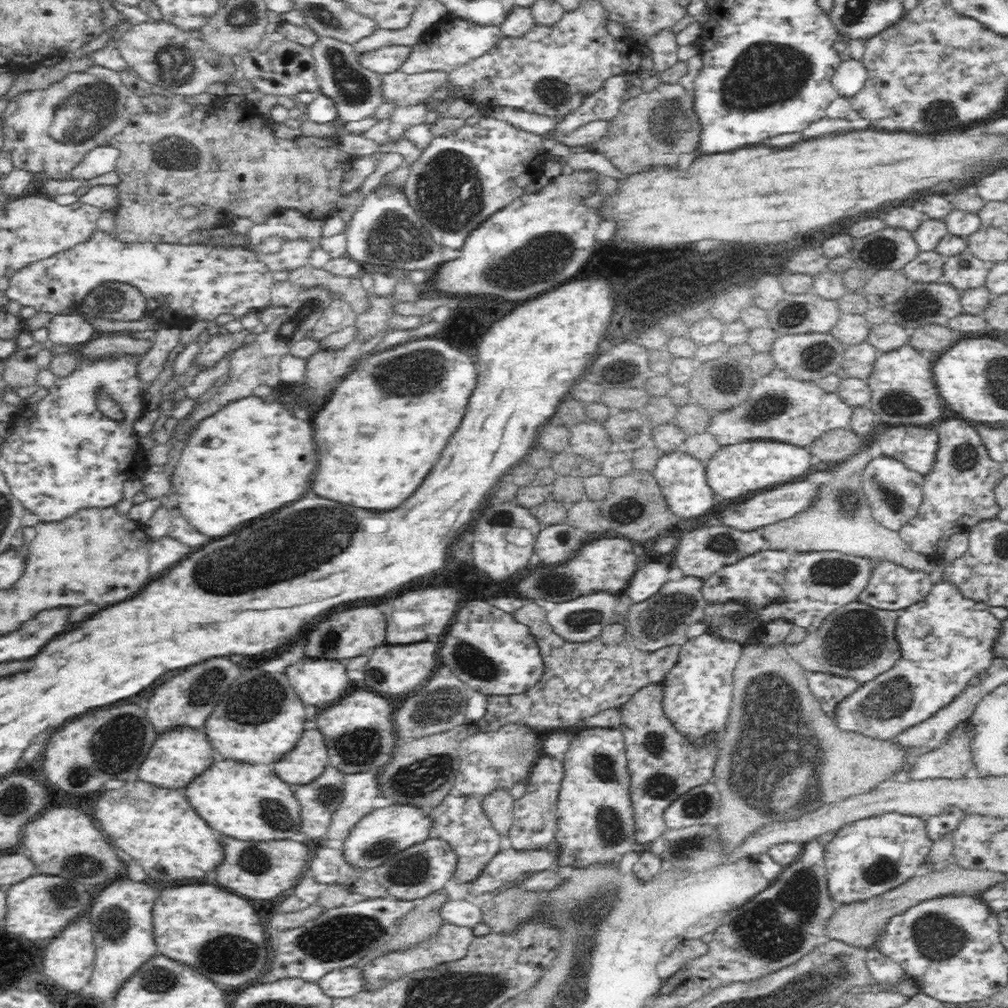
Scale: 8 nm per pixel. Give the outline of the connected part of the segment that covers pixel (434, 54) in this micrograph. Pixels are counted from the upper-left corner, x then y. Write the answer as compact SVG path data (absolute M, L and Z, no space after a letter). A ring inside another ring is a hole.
M451 16L435 22L423 36L413 45L414 50L401 66L400 70L406 74L418 74L440 70L452 72L455 68L482 56L494 48L498 40L504 38L499 26L479 25L460 17Z

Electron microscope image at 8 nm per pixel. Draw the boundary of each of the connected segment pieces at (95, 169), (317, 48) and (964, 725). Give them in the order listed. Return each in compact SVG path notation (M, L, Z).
M101 146L90 150L84 160L73 170L74 179L90 179L102 176L106 172L117 171L116 162L120 158L120 150L112 146Z
M320 37L320 40L314 44L311 55L315 60L318 93L332 99L337 118L344 120L344 123L373 117L378 107L386 102L382 94L383 74L362 66L352 45L344 44L334 38Z
M970 719L958 722L948 738L938 747L914 760L906 779L923 781L957 778L956 780L960 781L966 778L968 770L977 770L971 749L974 736L976 732Z

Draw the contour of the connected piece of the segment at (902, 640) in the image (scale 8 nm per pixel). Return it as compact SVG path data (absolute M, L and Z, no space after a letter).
M942 581L934 584L922 601L902 609L896 618L894 628L894 636L900 651L899 659L890 670L870 682L863 683L855 693L838 703L834 714L837 726L842 728L842 731L862 733L870 739L892 740L906 728L930 718L940 708L950 704L969 684L972 676L978 676L995 661L990 648L998 635L1001 620L988 608L990 606L985 602L965 598L952 582Z

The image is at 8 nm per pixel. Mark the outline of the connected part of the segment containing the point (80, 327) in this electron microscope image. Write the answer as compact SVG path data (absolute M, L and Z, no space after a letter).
M77 312L53 315L48 324L48 344L79 347L94 336L94 327Z

